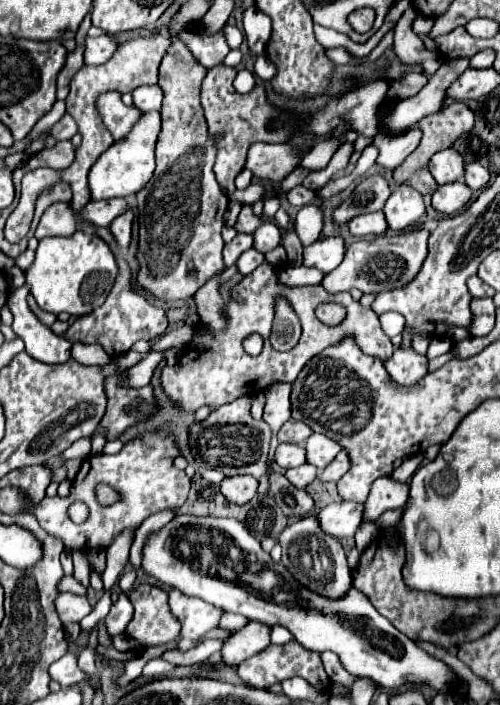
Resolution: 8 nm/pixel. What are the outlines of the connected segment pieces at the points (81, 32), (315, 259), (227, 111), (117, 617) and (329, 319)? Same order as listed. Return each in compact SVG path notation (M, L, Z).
M85 18L75 34L75 42L77 42L77 48L67 56L67 62L57 78L57 98L67 98L65 94L65 88L69 86L71 78L77 74L77 70L81 70L81 66L85 64L83 62L83 52L85 52L85 38L87 38L87 30L91 28L91 18Z
M343 238L317 240L303 250L303 266L317 268L327 274L329 270L337 268L337 264L341 264L343 254L345 254Z
M213 66L207 70L205 80L201 82L201 106L205 110L205 120L209 128L209 136L215 140L217 148L217 158L215 158L215 174L217 182L223 188L225 194L235 192L235 176L243 170L247 148L253 142L285 142L289 140L297 124L287 122L285 114L267 104L265 90L261 86L255 86L247 94L239 94L233 88L233 78L235 78L235 68L227 66Z
M125 594L119 596L117 602L113 602L109 614L105 616L105 628L107 628L107 634L113 638L117 634L123 634L129 620L133 618L133 606L129 602L129 598Z
M321 304L317 308L317 318L327 324L339 324L345 318L345 308L339 304Z

